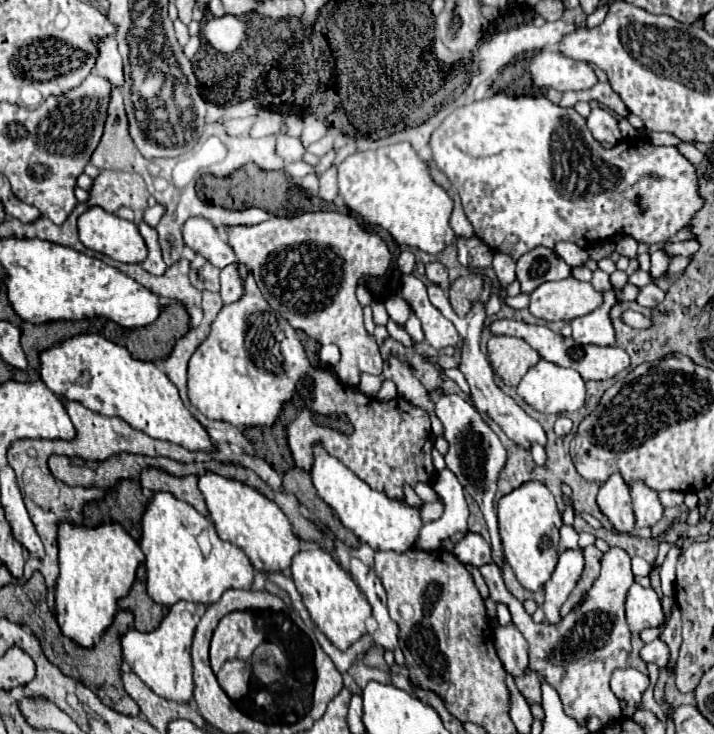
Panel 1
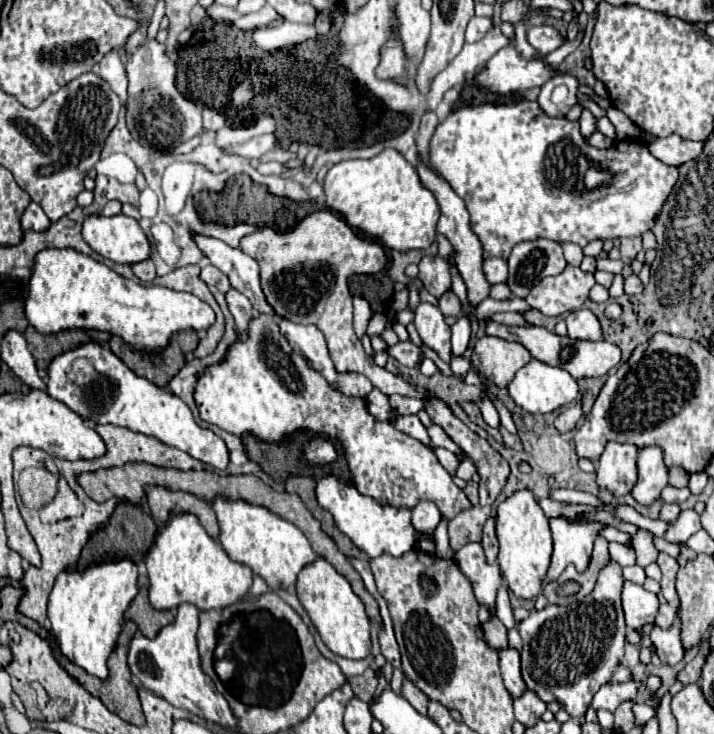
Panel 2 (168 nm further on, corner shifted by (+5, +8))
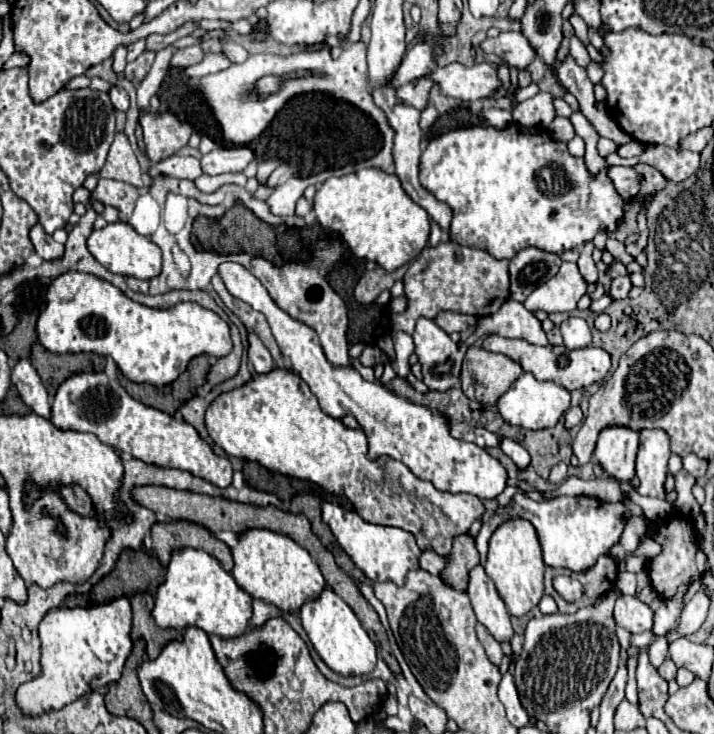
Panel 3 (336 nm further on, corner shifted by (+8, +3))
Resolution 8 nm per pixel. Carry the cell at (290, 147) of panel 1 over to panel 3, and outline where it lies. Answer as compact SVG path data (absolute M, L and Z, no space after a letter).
M214 147L200 159L200 165L206 175L240 173L252 159L254 153L248 147Z

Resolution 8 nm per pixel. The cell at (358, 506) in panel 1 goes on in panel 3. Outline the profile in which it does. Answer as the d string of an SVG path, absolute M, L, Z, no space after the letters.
M322 503L322 517L346 555L370 581L392 581L402 587L402 583L406 581L406 573L410 569L418 569L418 557L422 555L422 549L416 545L412 533L396 527L370 525L360 519L356 511L344 511L340 505L334 503Z

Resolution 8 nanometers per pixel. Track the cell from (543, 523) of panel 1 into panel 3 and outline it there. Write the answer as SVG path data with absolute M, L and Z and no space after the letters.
M514 517L502 523L490 537L490 549L488 559L484 563L484 571L494 581L498 595L514 617L524 617L544 595L544 567L546 565L542 561L538 535L528 521Z

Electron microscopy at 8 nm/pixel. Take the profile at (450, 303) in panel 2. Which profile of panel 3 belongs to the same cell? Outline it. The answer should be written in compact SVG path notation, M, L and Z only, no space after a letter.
M444 311L444 313L440 313L434 321L438 323L438 327L442 327L442 331L446 331L446 333L450 335L450 333L454 333L454 331L466 331L468 327L476 325L478 319L472 317L472 315L462 315L462 313Z

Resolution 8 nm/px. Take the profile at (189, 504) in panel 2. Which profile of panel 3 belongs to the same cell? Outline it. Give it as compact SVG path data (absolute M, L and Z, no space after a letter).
M178 521L178 523L156 523L152 527L152 555L166 567L170 563L170 555L178 547L194 547L202 549L208 555L214 555L226 571L232 571L234 561L230 549L216 541L210 531L198 523Z

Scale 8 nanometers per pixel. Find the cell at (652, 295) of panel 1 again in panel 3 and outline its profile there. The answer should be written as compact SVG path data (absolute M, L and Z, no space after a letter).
M626 275L624 277L614 277L612 285L610 285L610 295L614 299L626 299L630 289L632 289L632 283L630 283L630 279Z

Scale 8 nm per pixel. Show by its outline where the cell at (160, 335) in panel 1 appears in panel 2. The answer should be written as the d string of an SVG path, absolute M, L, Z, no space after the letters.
M185 330L185 334L177 334L173 342L169 342L169 350L161 350L161 354L153 354L153 358L145 358L145 354L137 354L137 350L129 350L121 338L111 338L111 350L139 376L149 378L157 386L167 386L167 382L177 374L177 370L185 362L185 352L197 346L197 332Z

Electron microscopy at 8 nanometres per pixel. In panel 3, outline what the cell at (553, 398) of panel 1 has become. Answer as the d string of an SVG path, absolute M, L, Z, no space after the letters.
M522 373L510 385L510 389L498 399L496 405L502 419L508 425L516 425L522 429L548 429L548 427L554 427L560 421L560 417L568 411L570 393L552 381L538 381L530 373Z

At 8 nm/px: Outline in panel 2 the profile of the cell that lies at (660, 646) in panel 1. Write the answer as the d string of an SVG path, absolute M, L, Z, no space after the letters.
M677 624L671 626L669 630L661 630L659 626L655 626L651 630L649 638L651 638L653 646L657 648L657 654L663 664L677 664L683 658L685 650L679 640L679 626Z

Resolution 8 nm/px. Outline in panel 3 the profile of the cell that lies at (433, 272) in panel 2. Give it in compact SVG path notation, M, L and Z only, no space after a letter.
M450 239L440 241L436 247L426 247L408 267L404 275L404 297L408 301L402 313L392 315L392 329L414 333L418 317L434 319L440 311L458 311L466 315L492 315L510 297L508 261L494 259L482 249L458 245Z

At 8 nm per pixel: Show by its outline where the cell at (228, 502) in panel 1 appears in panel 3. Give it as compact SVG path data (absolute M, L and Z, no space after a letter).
M250 529L240 535L238 545L232 549L234 557L234 579L236 583L252 597L262 599L266 603L276 605L282 613L294 611L298 613L304 603L318 599L318 595L326 589L326 581L310 557L310 553L294 543L290 537L266 531L266 529Z

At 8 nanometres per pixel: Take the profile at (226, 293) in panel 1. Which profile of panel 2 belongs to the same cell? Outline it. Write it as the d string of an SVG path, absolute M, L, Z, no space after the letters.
M229 288L229 292L225 294L225 300L227 300L227 306L229 306L233 318L235 318L237 330L241 330L241 334L243 334L245 328L247 328L247 322L249 322L251 316L253 316L253 306L251 306L251 302L249 302L241 292L237 292L237 290L233 290L233 288Z

